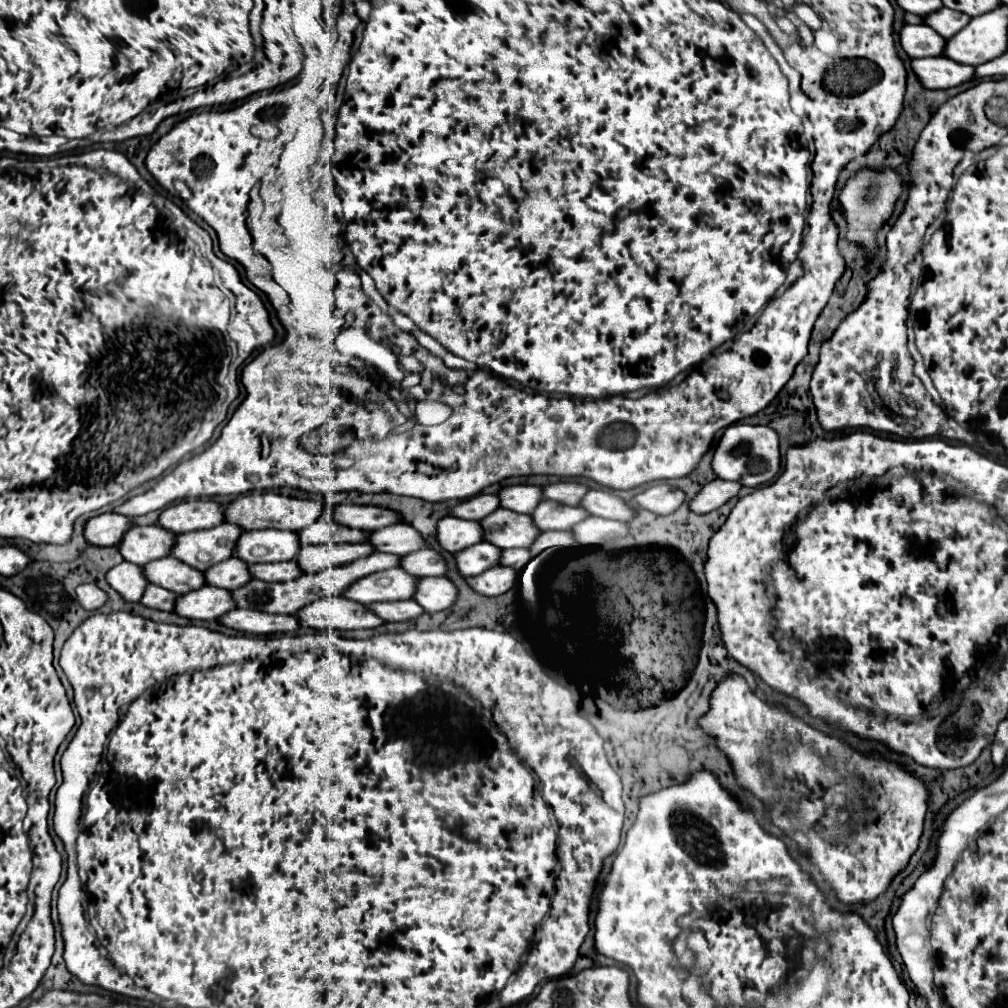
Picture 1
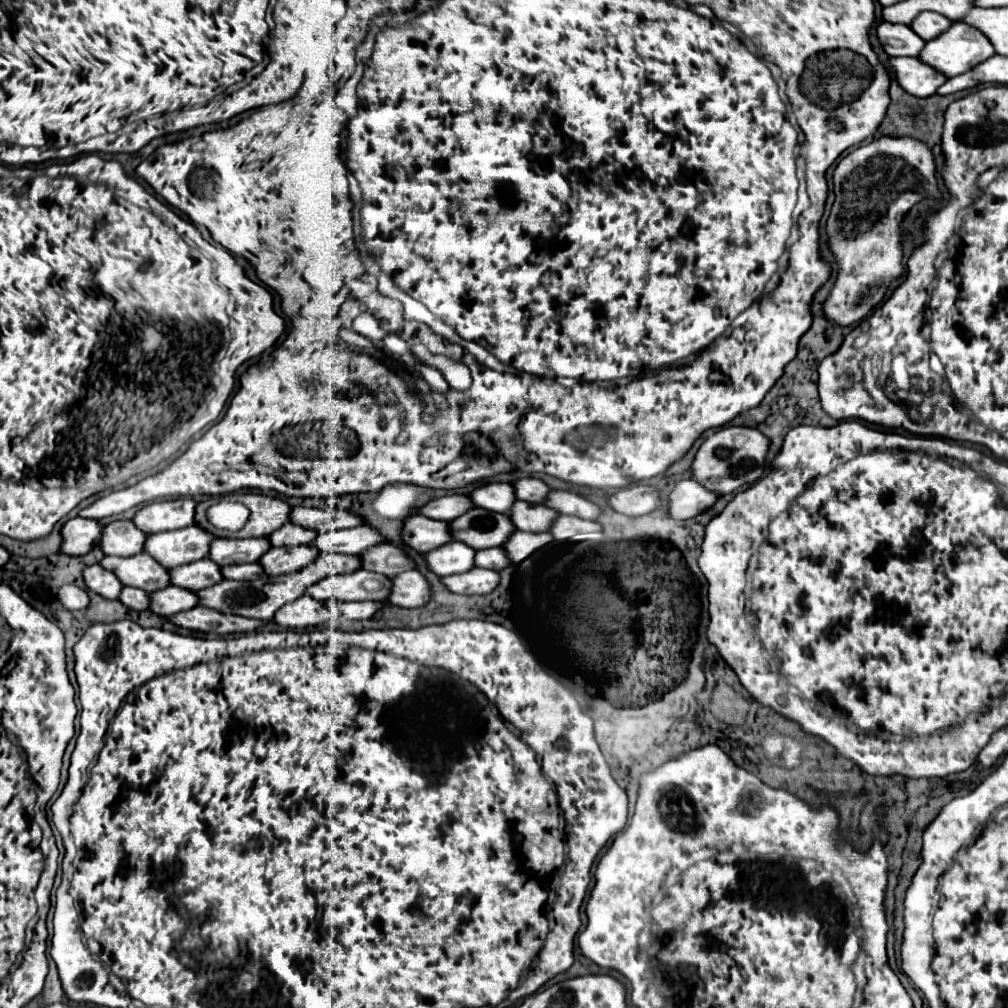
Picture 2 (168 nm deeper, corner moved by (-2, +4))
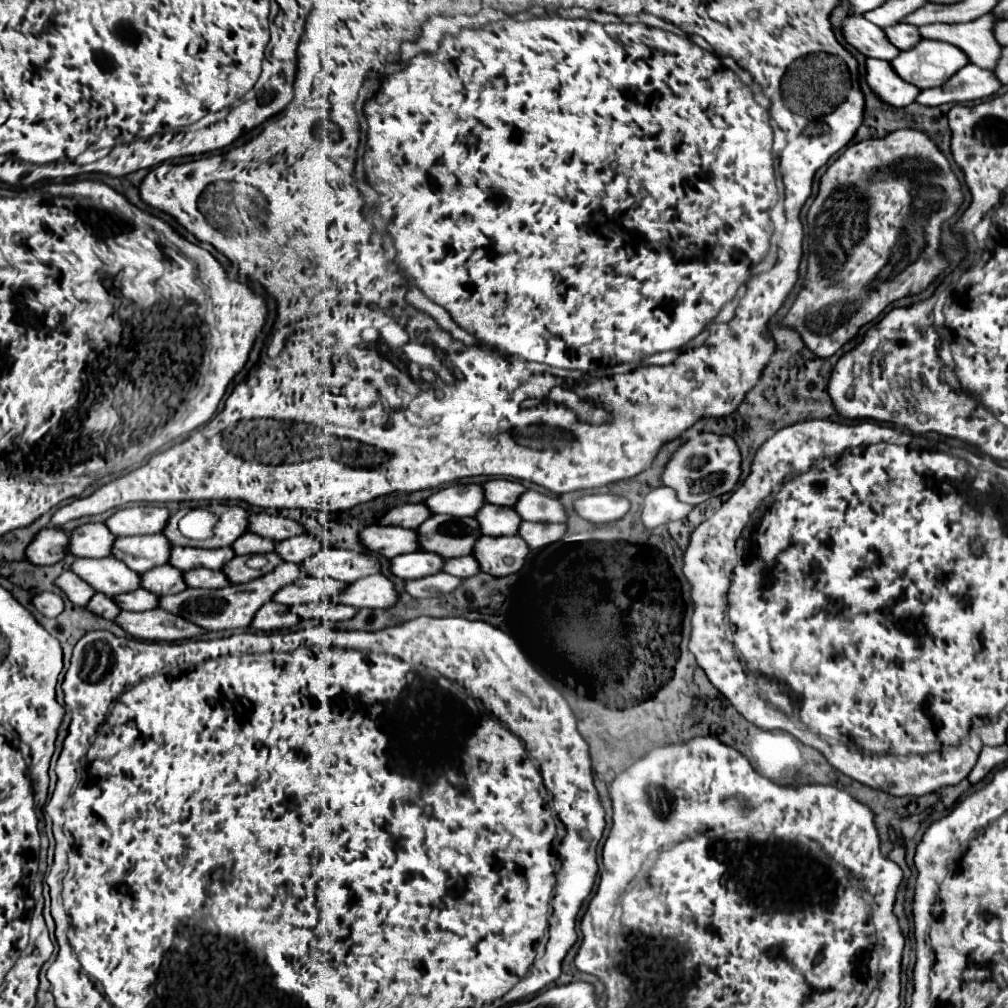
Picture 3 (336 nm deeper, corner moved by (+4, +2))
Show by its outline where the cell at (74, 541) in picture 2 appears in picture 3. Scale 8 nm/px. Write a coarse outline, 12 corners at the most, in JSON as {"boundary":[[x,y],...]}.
{"boundary":[[44,528],[28,544],[26,560],[56,564],[66,556],[68,534]]}

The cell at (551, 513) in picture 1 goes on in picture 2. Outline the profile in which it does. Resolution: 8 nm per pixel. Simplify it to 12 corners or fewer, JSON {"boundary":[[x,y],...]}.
{"boundary":[[522,500],[510,510],[518,530],[548,532],[560,512]]}

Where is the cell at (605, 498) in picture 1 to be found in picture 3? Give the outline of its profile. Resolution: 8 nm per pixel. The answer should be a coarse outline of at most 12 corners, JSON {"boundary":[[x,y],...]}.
{"boundary":[[536,490],[520,494],[514,510],[530,522],[564,522],[556,498]]}

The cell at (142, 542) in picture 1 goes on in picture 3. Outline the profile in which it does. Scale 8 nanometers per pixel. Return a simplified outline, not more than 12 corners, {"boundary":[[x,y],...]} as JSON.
{"boundary":[[80,524],[68,536],[68,552],[106,558],[114,536],[104,524]]}

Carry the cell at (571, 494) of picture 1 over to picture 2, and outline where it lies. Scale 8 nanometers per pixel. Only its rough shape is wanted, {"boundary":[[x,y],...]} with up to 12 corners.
{"boundary":[[538,478],[512,482],[518,500],[544,504],[552,492]]}

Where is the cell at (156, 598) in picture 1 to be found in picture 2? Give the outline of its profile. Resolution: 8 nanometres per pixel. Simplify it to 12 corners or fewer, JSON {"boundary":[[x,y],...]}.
{"boundary":[[132,586],[120,602],[132,610],[148,610],[150,594]]}

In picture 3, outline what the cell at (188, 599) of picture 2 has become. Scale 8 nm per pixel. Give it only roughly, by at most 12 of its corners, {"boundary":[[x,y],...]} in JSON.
{"boundary":[[144,590],[112,596],[122,610],[144,612],[156,608],[156,596]]}

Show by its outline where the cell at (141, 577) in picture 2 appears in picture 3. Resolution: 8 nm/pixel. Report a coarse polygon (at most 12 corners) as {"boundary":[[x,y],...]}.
{"boundary":[[74,560],[70,570],[108,596],[138,588],[120,560]]}

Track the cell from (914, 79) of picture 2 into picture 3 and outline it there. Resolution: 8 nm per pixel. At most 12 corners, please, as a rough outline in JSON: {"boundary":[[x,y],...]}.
{"boundary":[[866,60],[866,84],[884,104],[912,104],[920,92],[892,72]]}

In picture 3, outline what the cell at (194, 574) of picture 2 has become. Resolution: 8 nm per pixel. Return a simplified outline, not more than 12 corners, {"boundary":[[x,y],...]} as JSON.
{"boundary":[[170,564],[140,574],[140,588],[152,594],[186,590],[182,572]]}

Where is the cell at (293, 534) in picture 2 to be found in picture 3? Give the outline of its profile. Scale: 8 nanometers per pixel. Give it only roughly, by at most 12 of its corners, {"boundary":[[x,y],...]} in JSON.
{"boundary":[[242,534],[232,550],[236,556],[272,552],[274,540]]}

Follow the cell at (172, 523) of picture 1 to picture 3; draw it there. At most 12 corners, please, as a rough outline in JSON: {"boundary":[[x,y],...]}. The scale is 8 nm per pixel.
{"boundary":[[132,506],[104,524],[114,536],[156,534],[170,510]]}

